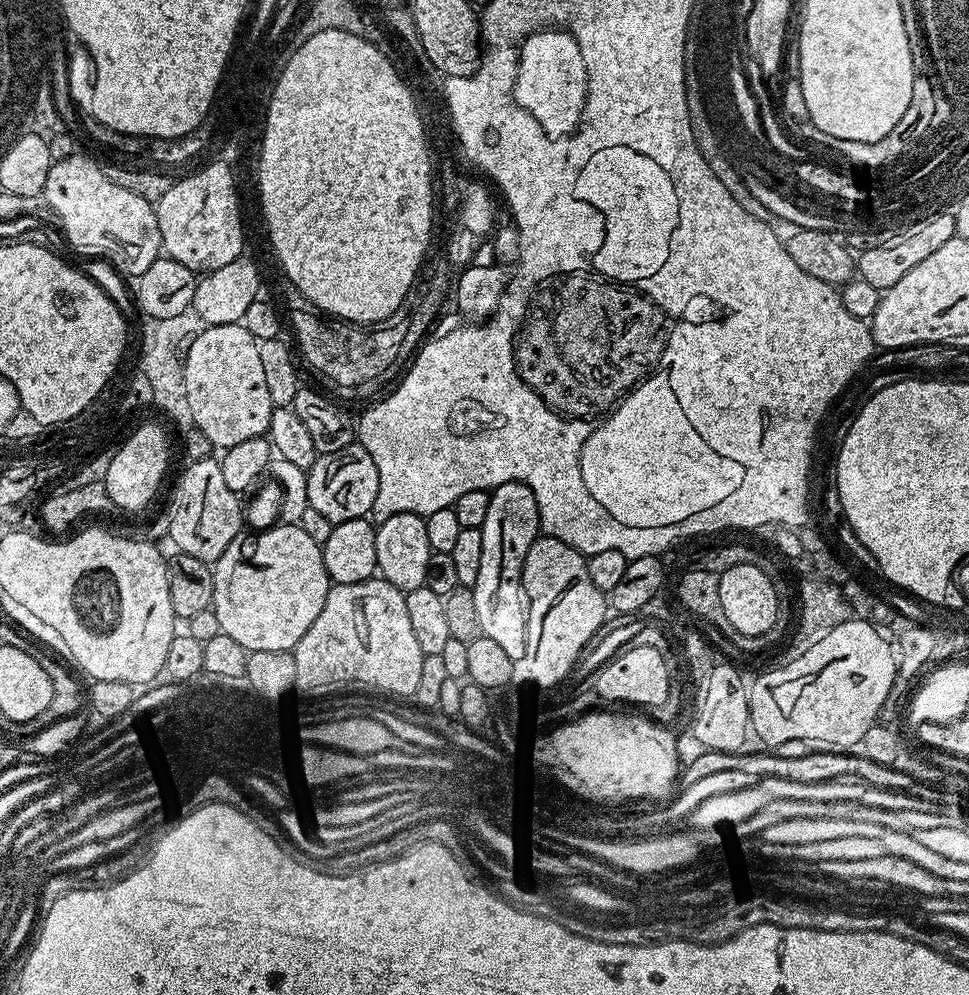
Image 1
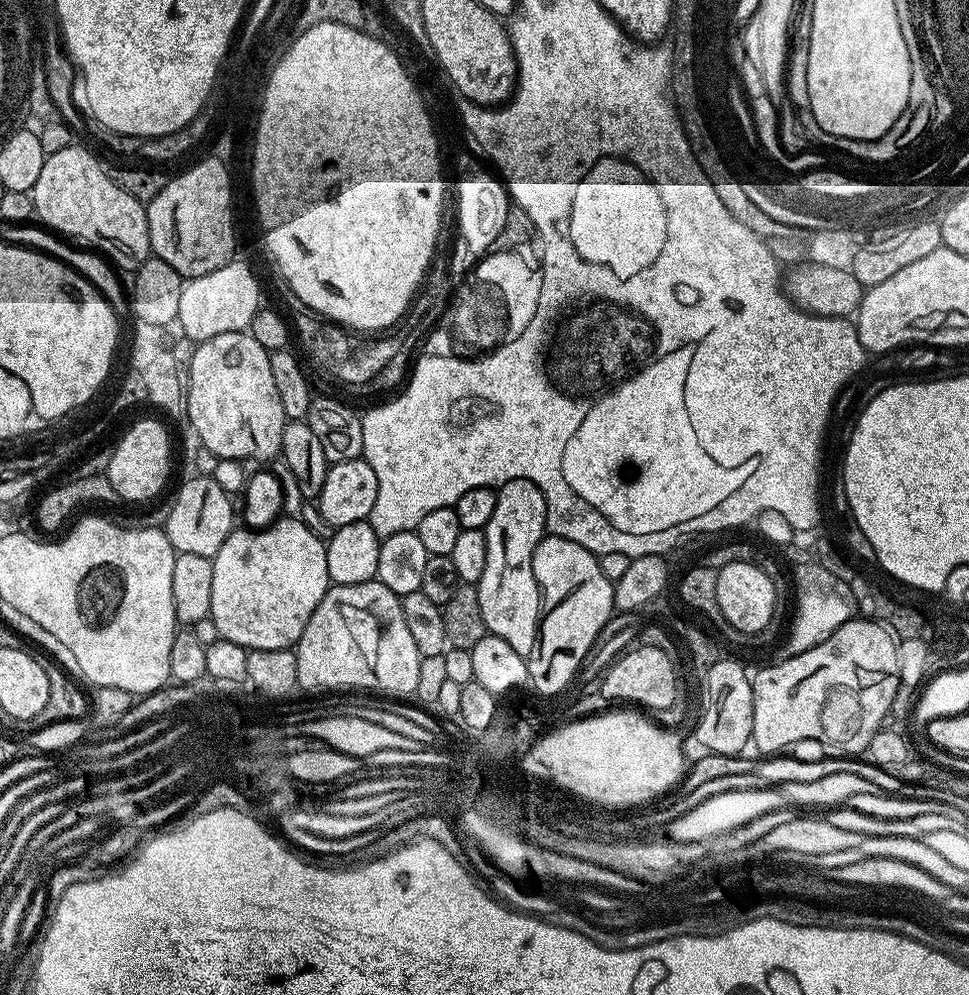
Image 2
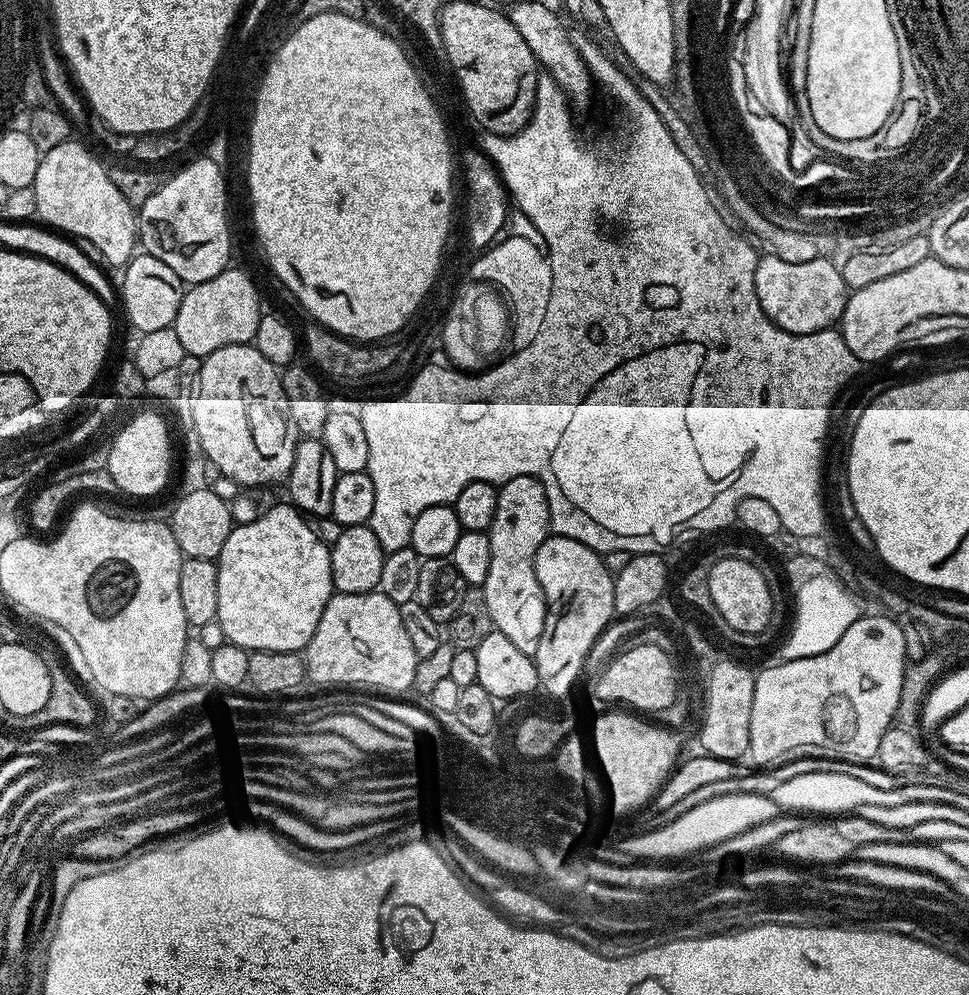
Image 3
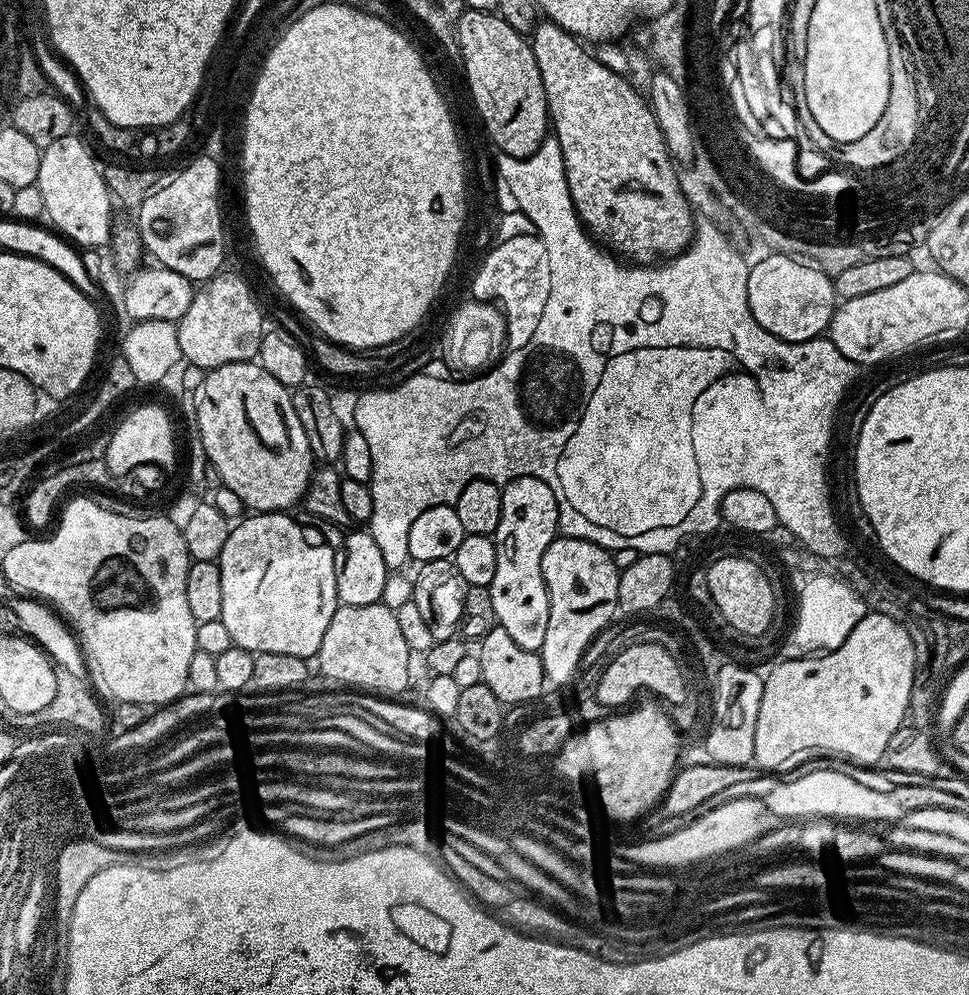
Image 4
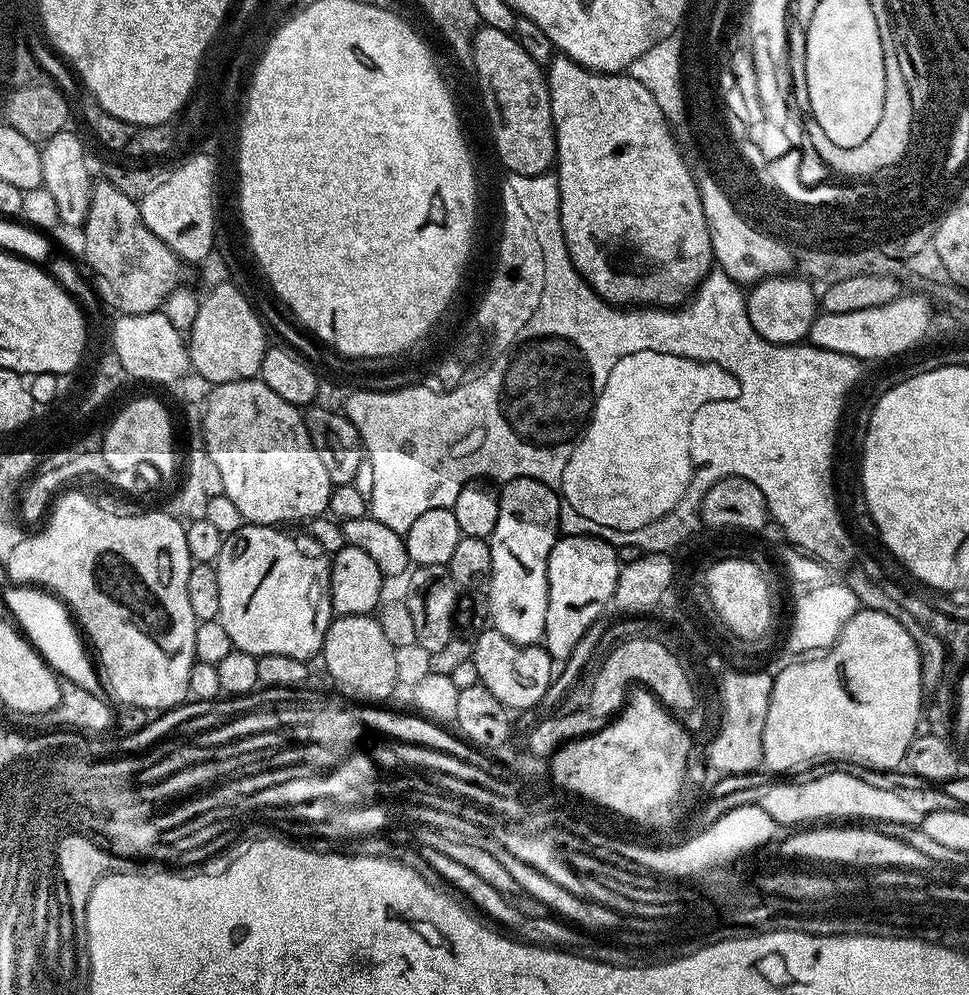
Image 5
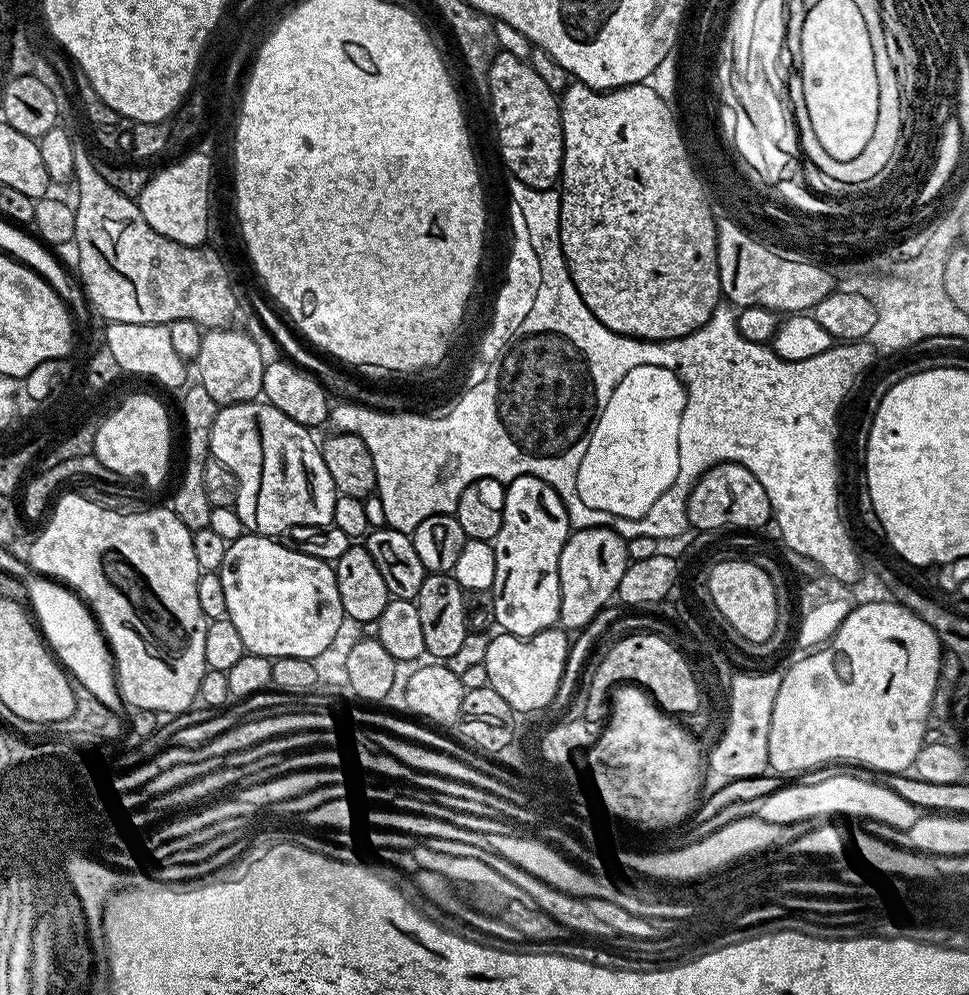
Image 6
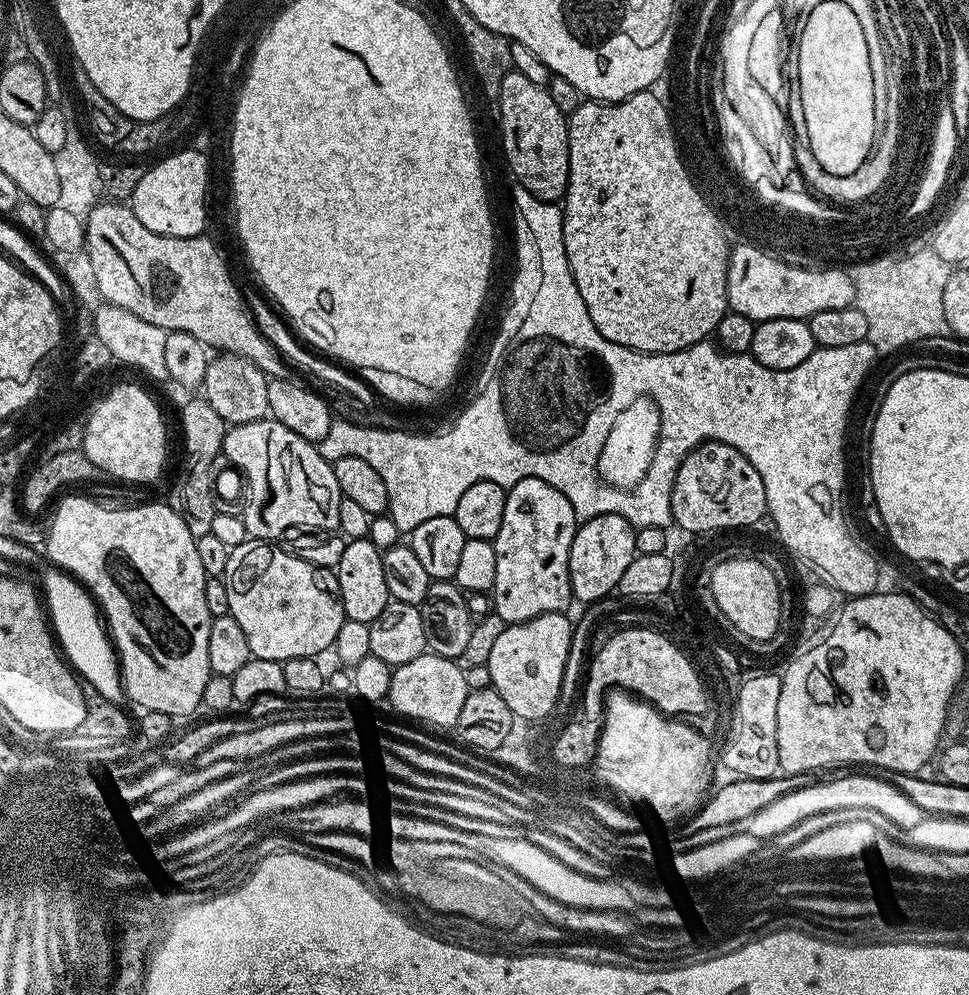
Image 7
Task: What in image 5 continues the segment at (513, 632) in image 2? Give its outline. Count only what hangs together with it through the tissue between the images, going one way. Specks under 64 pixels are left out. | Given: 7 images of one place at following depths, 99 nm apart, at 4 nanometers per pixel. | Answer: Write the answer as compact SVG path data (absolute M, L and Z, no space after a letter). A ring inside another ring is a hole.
M525 476L507 481L498 495L498 523L487 539L492 559L492 579L486 585L492 606L490 624L510 642L540 644L548 605L548 559L561 531L560 497L541 480Z

